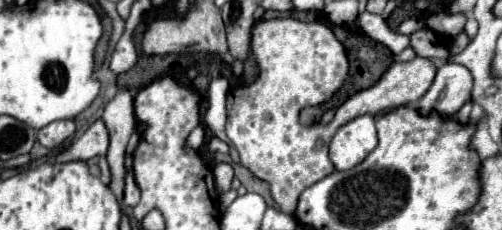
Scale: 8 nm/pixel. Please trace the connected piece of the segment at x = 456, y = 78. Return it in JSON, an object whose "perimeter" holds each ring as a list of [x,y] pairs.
{"perimeter":[[[446,62],[438,68],[438,74],[428,92],[420,98],[418,110],[422,114],[436,110],[442,116],[454,116],[470,98],[470,92],[472,92],[470,70],[462,64]]]}

